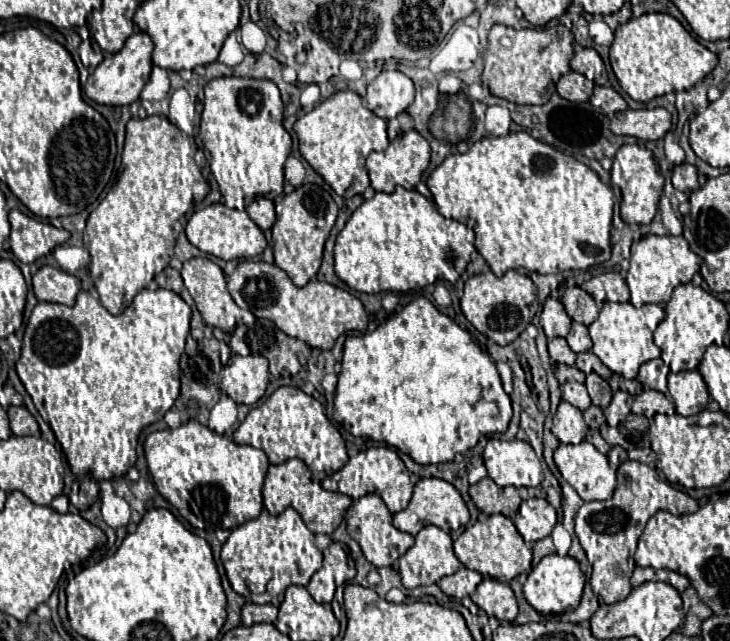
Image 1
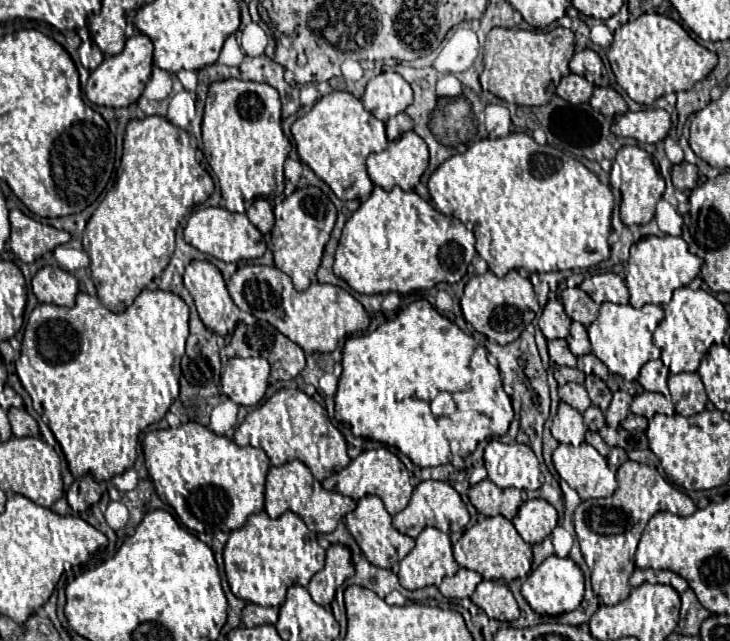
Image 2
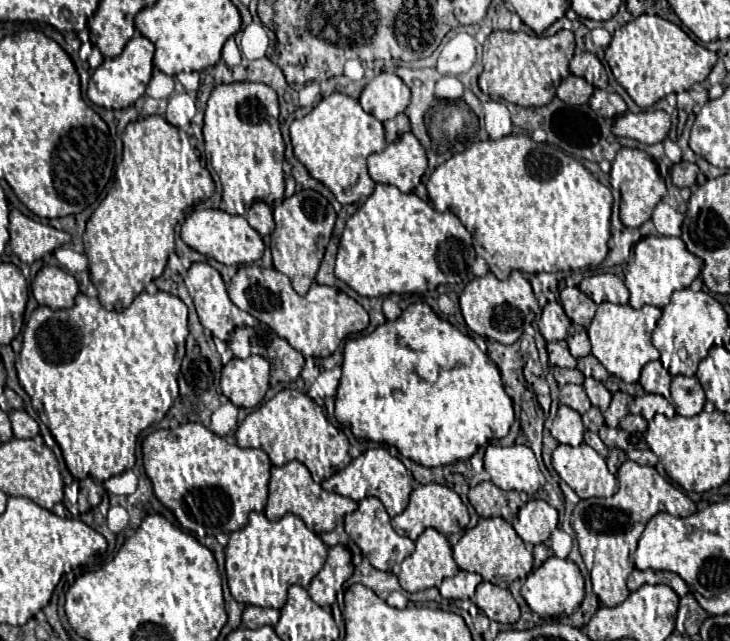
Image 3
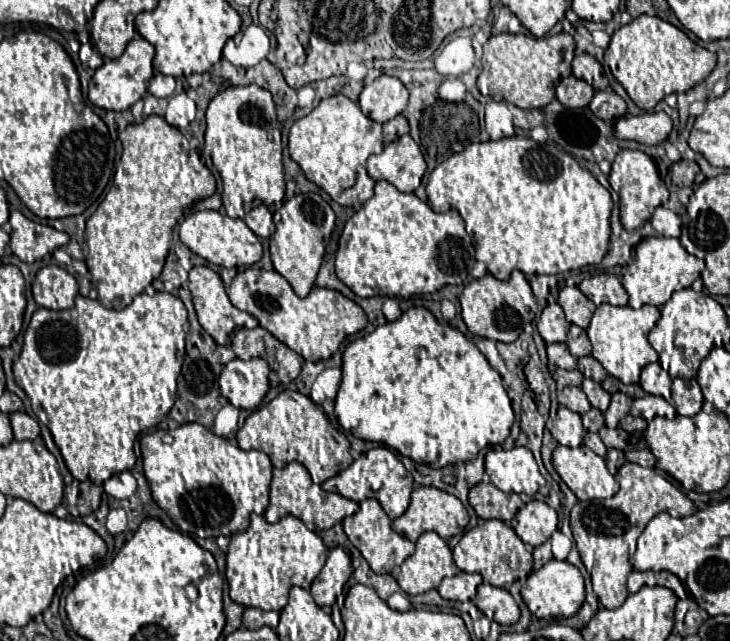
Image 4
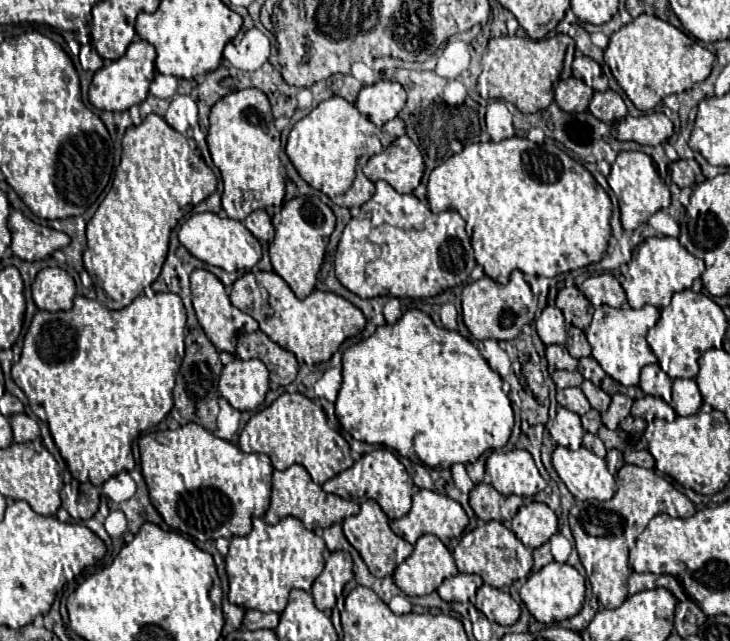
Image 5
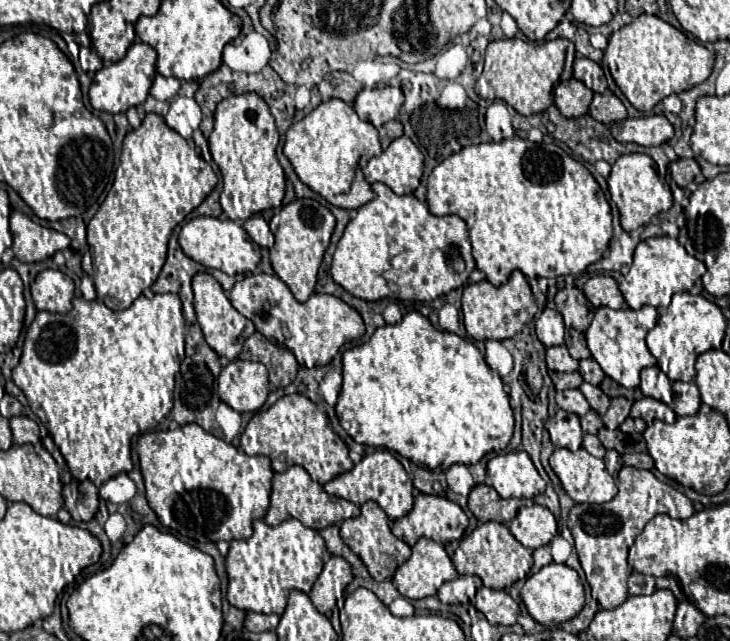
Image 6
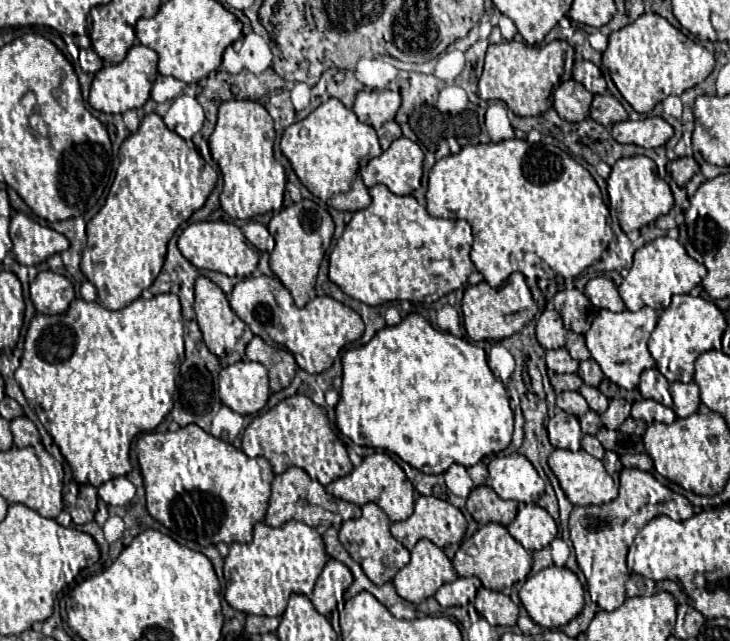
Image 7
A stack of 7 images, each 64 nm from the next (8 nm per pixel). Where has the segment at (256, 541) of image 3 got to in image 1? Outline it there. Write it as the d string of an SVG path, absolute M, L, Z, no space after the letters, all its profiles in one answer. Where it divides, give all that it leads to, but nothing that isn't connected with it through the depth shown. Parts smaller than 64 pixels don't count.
M286 508L278 516L270 516L268 510L262 510L262 514L256 520L248 520L242 526L236 526L228 540L222 546L222 564L226 570L226 576L232 584L232 588L242 594L246 600L254 604L272 604L278 606L284 600L284 590L290 584L306 586L316 570L322 566L322 552L314 546L314 534L306 528L300 514L294 508Z

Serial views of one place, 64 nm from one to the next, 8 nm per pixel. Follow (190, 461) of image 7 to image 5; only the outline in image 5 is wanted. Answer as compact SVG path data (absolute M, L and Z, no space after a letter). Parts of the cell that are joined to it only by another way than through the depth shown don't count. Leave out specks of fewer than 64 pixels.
M200 424L176 430L154 430L138 438L142 474L154 508L176 532L204 542L246 536L252 518L264 516L270 506L272 464L264 454L246 454L236 444L222 440Z

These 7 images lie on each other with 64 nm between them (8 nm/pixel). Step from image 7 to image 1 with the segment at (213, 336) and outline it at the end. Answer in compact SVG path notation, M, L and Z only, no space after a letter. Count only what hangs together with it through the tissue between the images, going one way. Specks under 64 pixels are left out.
M190 258L184 262L182 266L182 278L184 278L184 286L188 288L190 296L194 298L204 322L208 326L216 326L222 332L232 332L236 328L236 324L243 323L246 326L254 325L254 314L250 310L242 310L238 308L238 304L232 300L228 288L226 288L226 280L224 280L224 272L218 264L214 264L208 258Z

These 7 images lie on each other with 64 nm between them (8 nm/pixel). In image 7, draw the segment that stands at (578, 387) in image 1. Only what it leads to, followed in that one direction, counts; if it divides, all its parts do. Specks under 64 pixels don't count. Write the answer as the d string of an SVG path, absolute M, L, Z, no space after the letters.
M560 392L556 396L556 404L558 408L562 408L564 412L568 414L574 414L574 416L584 416L590 408L588 408L588 402L580 396L580 392Z

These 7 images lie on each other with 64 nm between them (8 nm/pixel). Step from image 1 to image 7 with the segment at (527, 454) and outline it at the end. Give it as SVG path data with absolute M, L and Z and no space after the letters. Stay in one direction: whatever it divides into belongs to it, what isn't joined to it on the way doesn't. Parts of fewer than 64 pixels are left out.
M518 452L492 458L492 462L488 464L488 472L490 486L502 500L532 504L544 494L544 480L538 476L530 460Z

